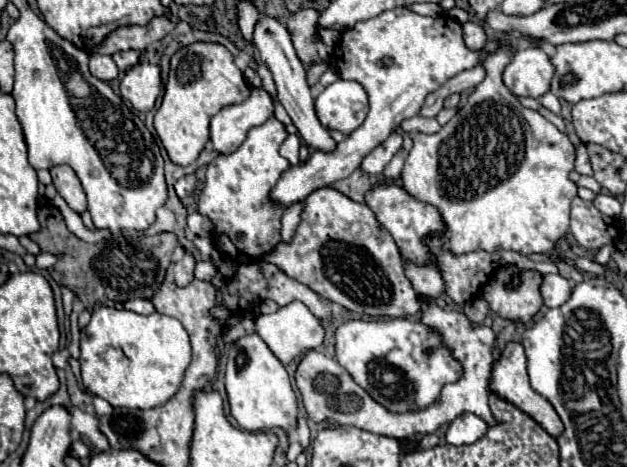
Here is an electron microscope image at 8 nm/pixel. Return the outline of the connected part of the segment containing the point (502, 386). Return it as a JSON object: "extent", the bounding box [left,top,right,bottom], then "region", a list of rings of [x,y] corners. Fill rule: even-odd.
{"extent":[491,343,563,437],"region":[[[507,343],[505,351],[501,353],[501,359],[495,363],[493,367],[493,375],[491,375],[491,391],[499,393],[499,397],[503,397],[505,401],[511,401],[515,407],[519,407],[521,411],[525,411],[527,415],[531,415],[551,437],[559,437],[563,433],[563,423],[557,415],[557,411],[553,409],[553,405],[541,397],[529,383],[529,375],[527,375],[527,355],[521,343]]]}

